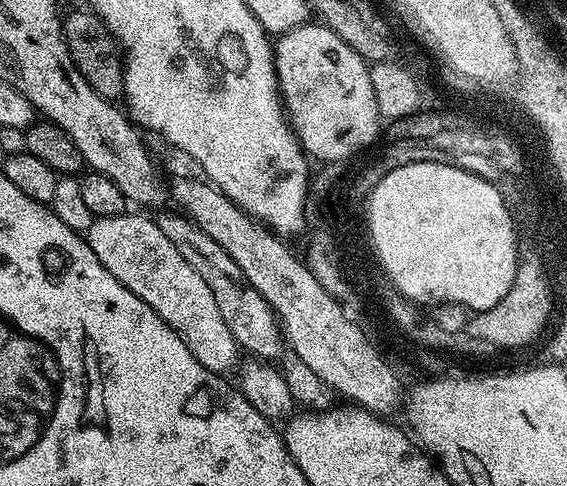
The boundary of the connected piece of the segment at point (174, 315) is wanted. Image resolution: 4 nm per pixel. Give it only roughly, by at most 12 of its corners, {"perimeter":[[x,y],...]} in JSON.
{"perimeter":[[150,215],[94,217],[85,239],[227,374],[241,349],[213,290]]}

